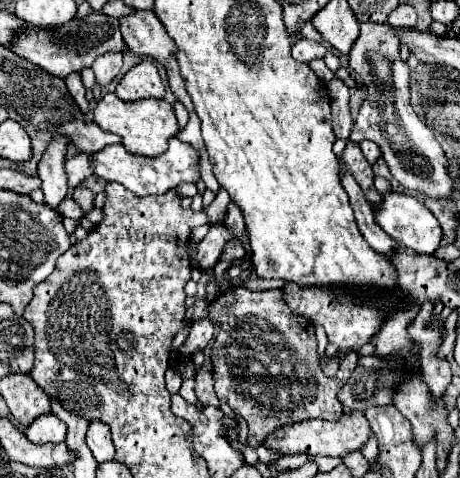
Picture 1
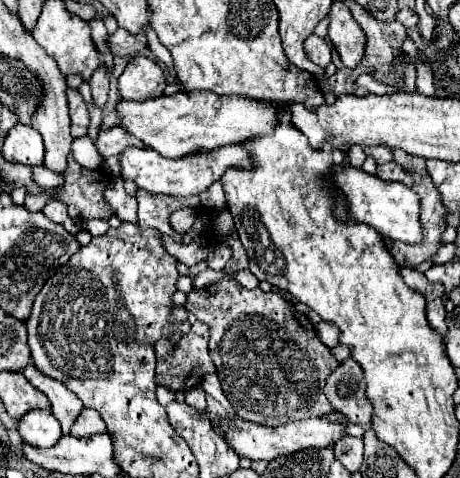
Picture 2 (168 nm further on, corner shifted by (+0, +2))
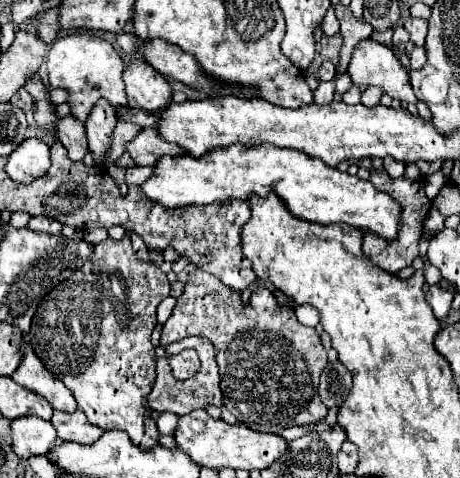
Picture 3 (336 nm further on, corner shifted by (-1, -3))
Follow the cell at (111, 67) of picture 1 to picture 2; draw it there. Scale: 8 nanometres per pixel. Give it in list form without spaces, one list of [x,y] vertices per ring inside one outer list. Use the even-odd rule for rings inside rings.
[[[100,65],[98,71],[94,71],[94,77],[90,77],[90,87],[92,87],[92,101],[98,107],[104,107],[110,89],[110,73],[106,65]]]

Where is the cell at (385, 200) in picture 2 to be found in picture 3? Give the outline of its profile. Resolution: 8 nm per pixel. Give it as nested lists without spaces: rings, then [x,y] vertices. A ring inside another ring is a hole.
[[[233,144],[223,150],[209,152],[201,158],[193,156],[163,156],[159,158],[155,166],[155,174],[141,184],[143,192],[151,196],[151,200],[159,200],[159,204],[167,208],[175,206],[207,206],[213,202],[225,204],[229,200],[249,200],[253,194],[259,198],[265,198],[267,194],[275,192],[285,208],[301,220],[317,222],[317,224],[349,224],[355,228],[365,228],[375,232],[377,236],[383,236],[387,240],[397,238],[397,224],[399,224],[399,204],[391,200],[385,192],[375,190],[375,186],[369,180],[359,180],[357,176],[351,176],[347,172],[339,172],[337,168],[327,168],[321,160],[311,160],[309,156],[303,156],[303,152],[275,148],[271,144],[259,144],[253,148],[245,148],[241,144]]]

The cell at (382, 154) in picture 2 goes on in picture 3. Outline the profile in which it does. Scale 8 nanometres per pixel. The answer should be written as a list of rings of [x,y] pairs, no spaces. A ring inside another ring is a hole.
[[[387,156],[387,160],[383,160],[383,168],[385,168],[387,174],[391,174],[393,178],[399,178],[399,176],[403,176],[405,164],[399,164],[397,160],[391,160],[391,158]]]

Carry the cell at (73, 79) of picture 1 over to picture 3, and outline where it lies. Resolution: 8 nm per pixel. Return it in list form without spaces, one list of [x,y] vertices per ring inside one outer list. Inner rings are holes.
[[[71,116],[57,120],[55,134],[57,134],[57,142],[61,142],[67,148],[67,156],[71,156],[71,160],[83,160],[89,148],[87,148],[85,126],[79,124],[79,120]]]

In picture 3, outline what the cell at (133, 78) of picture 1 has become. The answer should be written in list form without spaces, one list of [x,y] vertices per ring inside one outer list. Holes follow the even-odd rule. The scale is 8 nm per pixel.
[[[133,58],[129,62],[123,80],[125,80],[125,90],[131,108],[161,112],[165,110],[165,106],[171,104],[173,90],[167,78],[141,58]]]

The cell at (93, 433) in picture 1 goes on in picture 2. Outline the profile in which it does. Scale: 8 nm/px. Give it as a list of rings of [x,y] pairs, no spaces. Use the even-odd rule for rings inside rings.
[[[84,409],[80,413],[80,417],[76,419],[74,427],[72,427],[72,435],[74,437],[96,435],[96,433],[102,433],[102,431],[106,431],[106,423],[102,421],[98,411],[94,411],[94,409]]]

